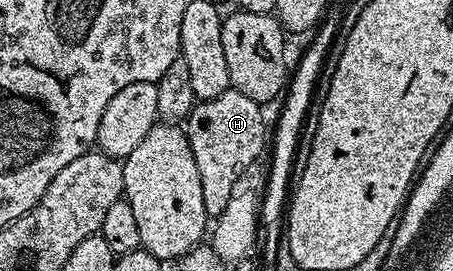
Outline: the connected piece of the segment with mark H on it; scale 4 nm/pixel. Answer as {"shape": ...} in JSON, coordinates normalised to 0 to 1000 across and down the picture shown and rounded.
{"shape":[[[503,328],[486,362],[459,362],[430,380],[406,446],[406,483],[433,583],[442,642],[442,701],[450,701],[450,775],[457,801],[479,804],[512,731],[512,686],[547,613],[572,587],[578,542],[592,531],[592,472],[578,432],[581,387],[567,384],[547,347]]]}

